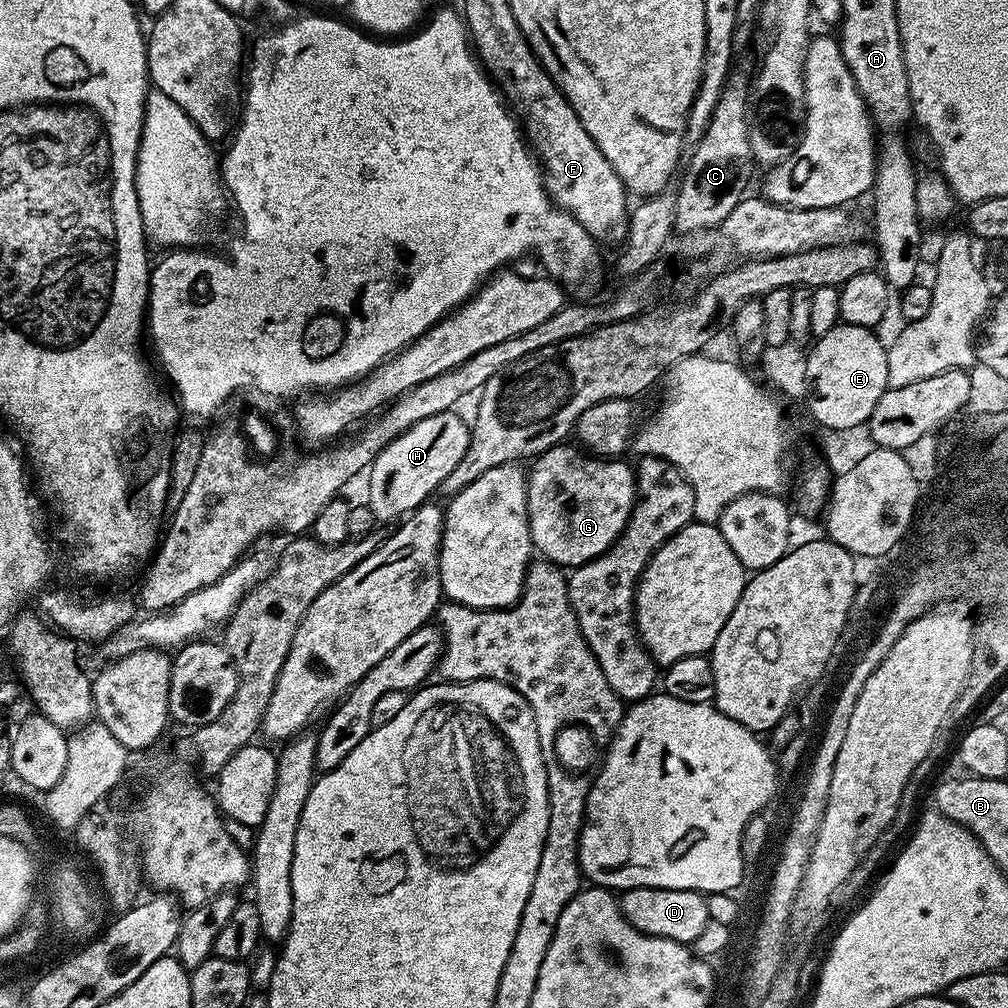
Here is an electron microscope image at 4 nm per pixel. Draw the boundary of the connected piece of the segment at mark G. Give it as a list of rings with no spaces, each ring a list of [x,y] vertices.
[[[561,442],[547,448],[531,461],[532,469],[529,467],[526,472],[528,525],[533,549],[543,559],[551,560],[568,570],[603,554],[620,536],[620,531],[626,526],[632,507],[636,504],[636,474],[623,464],[623,459],[597,458],[585,454],[579,447],[571,448],[570,445],[571,443]]]

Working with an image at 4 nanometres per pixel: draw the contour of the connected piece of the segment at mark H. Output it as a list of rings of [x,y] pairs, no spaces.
[[[447,411],[439,412],[438,415],[430,418],[422,418],[422,422],[418,422],[413,428],[407,428],[401,436],[393,438],[372,460],[366,472],[366,477],[368,476],[366,503],[372,513],[376,515],[377,521],[396,519],[399,521],[401,518],[415,513],[420,505],[431,497],[428,495],[439,489],[441,482],[450,474],[450,470],[454,470],[454,466],[458,466],[458,462],[462,462],[468,449],[470,428],[467,423],[463,424],[458,417],[452,415],[456,414]]]

